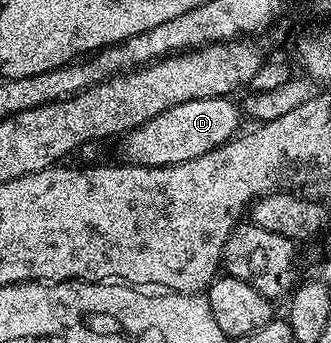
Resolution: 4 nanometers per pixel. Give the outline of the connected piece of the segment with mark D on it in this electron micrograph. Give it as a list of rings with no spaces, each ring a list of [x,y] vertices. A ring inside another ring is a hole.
[[[231,97],[186,100],[186,104],[178,104],[166,112],[154,116],[154,120],[146,120],[146,124],[123,135],[121,142],[124,143],[120,146],[121,152],[124,153],[123,161],[129,166],[173,166],[182,164],[186,160],[194,160],[198,156],[206,156],[206,152],[219,146],[225,146],[230,139],[237,137],[238,131],[241,129],[239,126],[242,110],[237,103],[235,106],[232,101]]]

